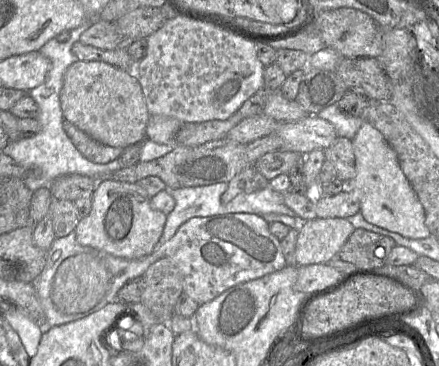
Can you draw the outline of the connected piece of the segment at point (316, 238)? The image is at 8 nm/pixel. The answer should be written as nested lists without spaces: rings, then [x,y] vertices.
[[[314,218],[300,222],[296,245],[297,266],[334,259],[355,227],[346,218]]]

